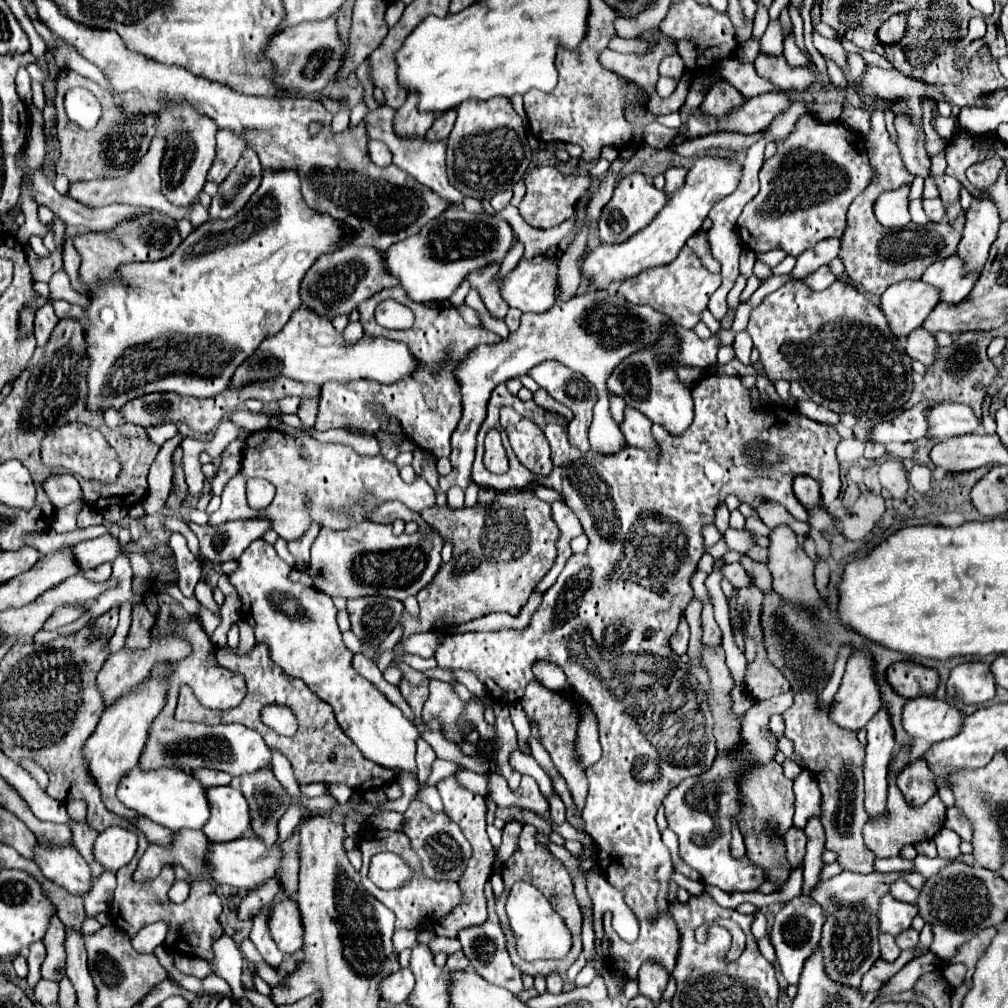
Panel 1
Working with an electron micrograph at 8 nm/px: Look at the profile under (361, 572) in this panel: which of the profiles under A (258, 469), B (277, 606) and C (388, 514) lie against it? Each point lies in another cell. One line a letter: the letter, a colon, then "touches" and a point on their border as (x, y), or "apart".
A: touches (343, 529)
B: touches (322, 591)
C: touches (378, 522)

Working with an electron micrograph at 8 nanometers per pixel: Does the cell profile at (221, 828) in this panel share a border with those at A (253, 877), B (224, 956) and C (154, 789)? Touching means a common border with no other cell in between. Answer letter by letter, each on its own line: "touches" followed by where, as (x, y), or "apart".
A: touches (231, 840)
B: apart
C: touches (210, 808)

